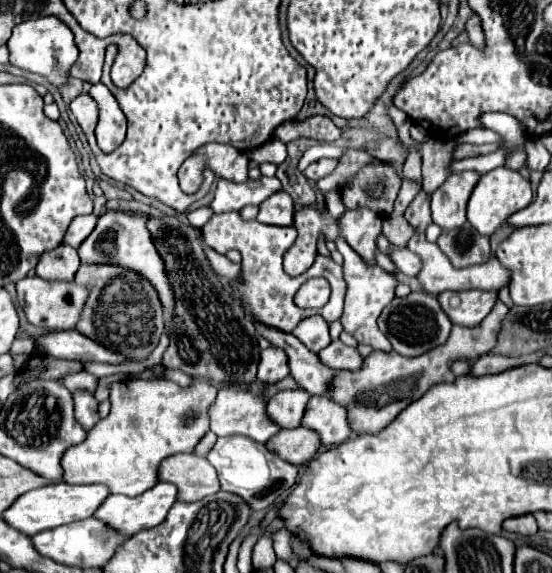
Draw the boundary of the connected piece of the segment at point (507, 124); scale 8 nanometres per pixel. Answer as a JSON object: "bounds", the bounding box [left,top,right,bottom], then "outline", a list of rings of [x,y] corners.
{"bounds":[481,114,527,146],"outline":[[[485,114],[481,122],[485,124],[485,128],[501,134],[507,146],[521,146],[527,140],[527,134],[523,134],[523,126],[519,126],[517,120],[509,118],[509,114]]]}

